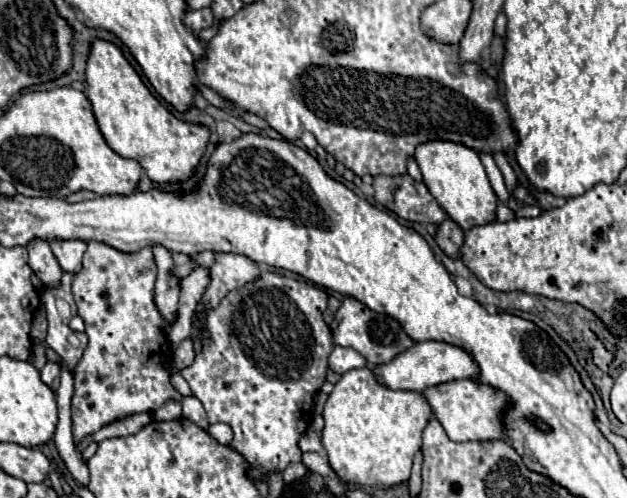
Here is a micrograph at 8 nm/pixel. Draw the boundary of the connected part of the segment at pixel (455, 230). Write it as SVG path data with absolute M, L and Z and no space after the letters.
M445 219L437 225L435 241L443 249L443 253L447 253L449 257L459 257L459 249L463 245L463 229L455 221Z

